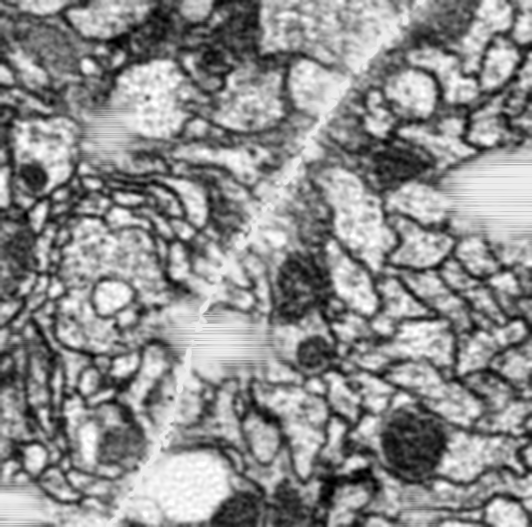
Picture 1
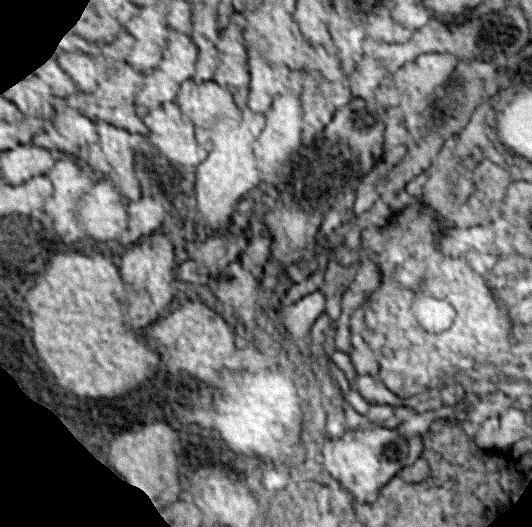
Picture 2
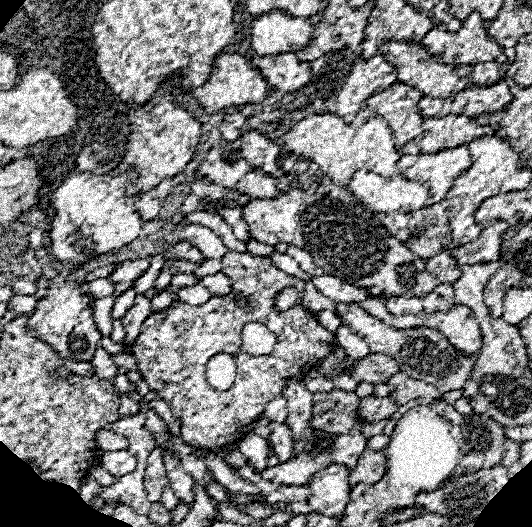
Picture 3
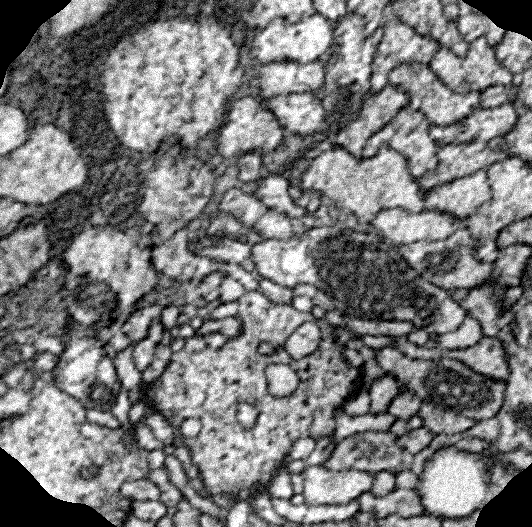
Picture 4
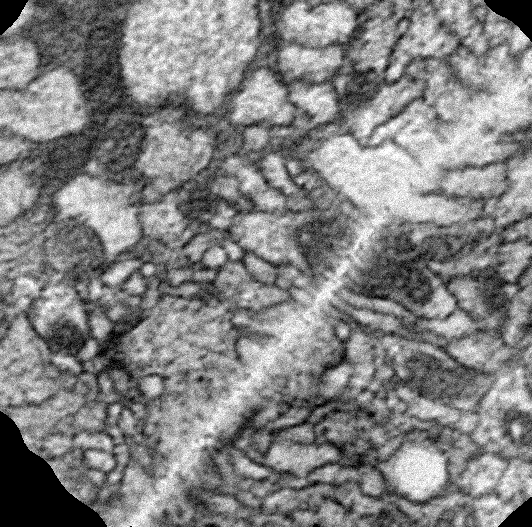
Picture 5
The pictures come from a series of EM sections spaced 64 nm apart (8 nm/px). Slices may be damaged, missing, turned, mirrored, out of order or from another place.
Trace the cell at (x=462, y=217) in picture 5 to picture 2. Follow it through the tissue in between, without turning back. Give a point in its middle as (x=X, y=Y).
(x=274, y=145)

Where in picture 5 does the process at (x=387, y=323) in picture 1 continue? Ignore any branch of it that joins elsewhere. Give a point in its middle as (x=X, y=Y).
(x=474, y=181)

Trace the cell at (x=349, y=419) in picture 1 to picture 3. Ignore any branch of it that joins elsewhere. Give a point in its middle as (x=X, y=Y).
(x=444, y=267)

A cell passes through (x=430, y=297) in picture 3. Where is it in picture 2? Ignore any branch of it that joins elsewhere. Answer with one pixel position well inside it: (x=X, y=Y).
(x=386, y=93)

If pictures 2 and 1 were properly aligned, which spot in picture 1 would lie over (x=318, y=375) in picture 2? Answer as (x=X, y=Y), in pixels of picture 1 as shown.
(x=138, y=170)

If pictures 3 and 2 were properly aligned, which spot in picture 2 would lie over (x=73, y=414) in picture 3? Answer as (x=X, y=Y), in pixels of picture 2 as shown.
(x=459, y=466)

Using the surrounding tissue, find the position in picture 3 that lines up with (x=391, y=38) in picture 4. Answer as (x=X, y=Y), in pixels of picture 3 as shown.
(x=385, y=4)

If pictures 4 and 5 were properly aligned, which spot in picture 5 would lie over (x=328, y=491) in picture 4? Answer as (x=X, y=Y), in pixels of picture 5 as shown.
(x=293, y=456)

